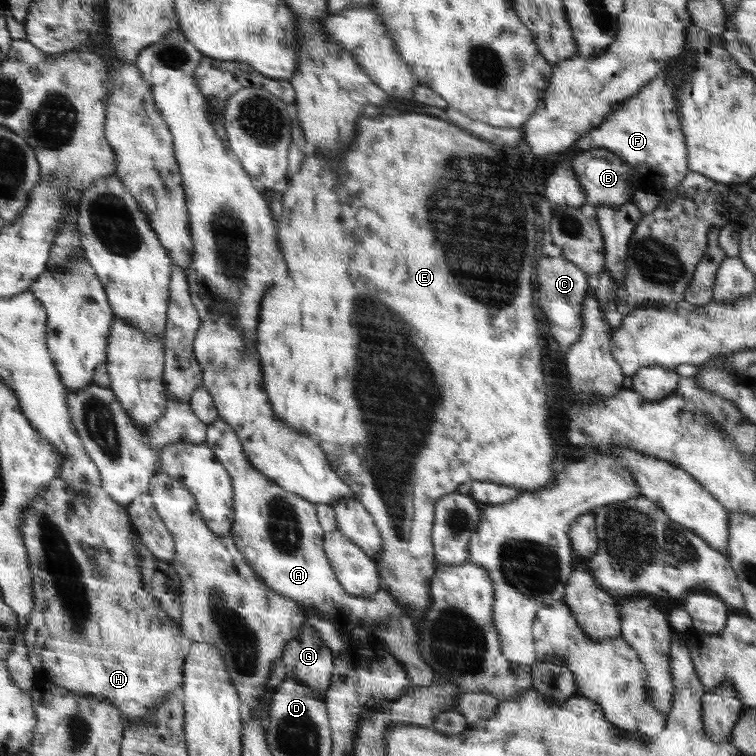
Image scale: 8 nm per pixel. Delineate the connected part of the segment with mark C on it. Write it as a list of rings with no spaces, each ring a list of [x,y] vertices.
[[[562,255],[558,257],[544,256],[538,261],[538,280],[536,281],[540,306],[550,323],[550,331],[563,349],[578,342],[584,326],[584,306],[588,278],[586,272],[578,268]]]

